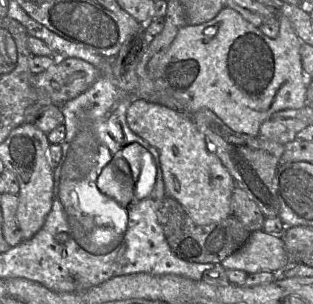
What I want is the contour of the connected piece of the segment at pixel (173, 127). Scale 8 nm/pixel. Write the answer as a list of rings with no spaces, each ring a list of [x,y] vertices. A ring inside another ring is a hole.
[[[135,99],[127,110],[126,119],[135,134],[158,149],[166,197],[178,201],[195,224],[209,225],[232,215],[234,179],[218,156],[209,150],[191,115]]]

